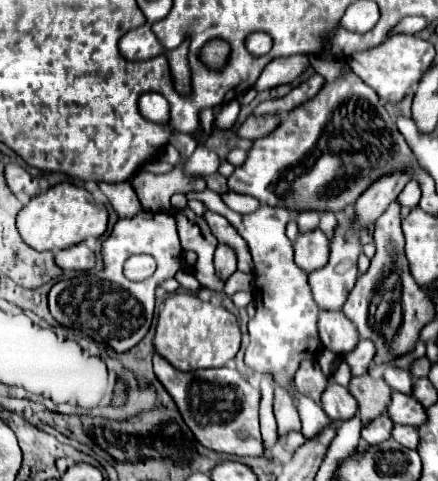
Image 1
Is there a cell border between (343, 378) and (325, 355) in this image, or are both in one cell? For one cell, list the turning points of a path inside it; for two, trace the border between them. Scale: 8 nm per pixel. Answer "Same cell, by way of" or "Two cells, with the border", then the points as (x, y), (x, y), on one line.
Two cells, with the border (330, 379), (331, 375), (333, 374), (333, 369), (335, 369), (335, 365), (337, 365), (337, 361), (339, 360), (338, 356)

